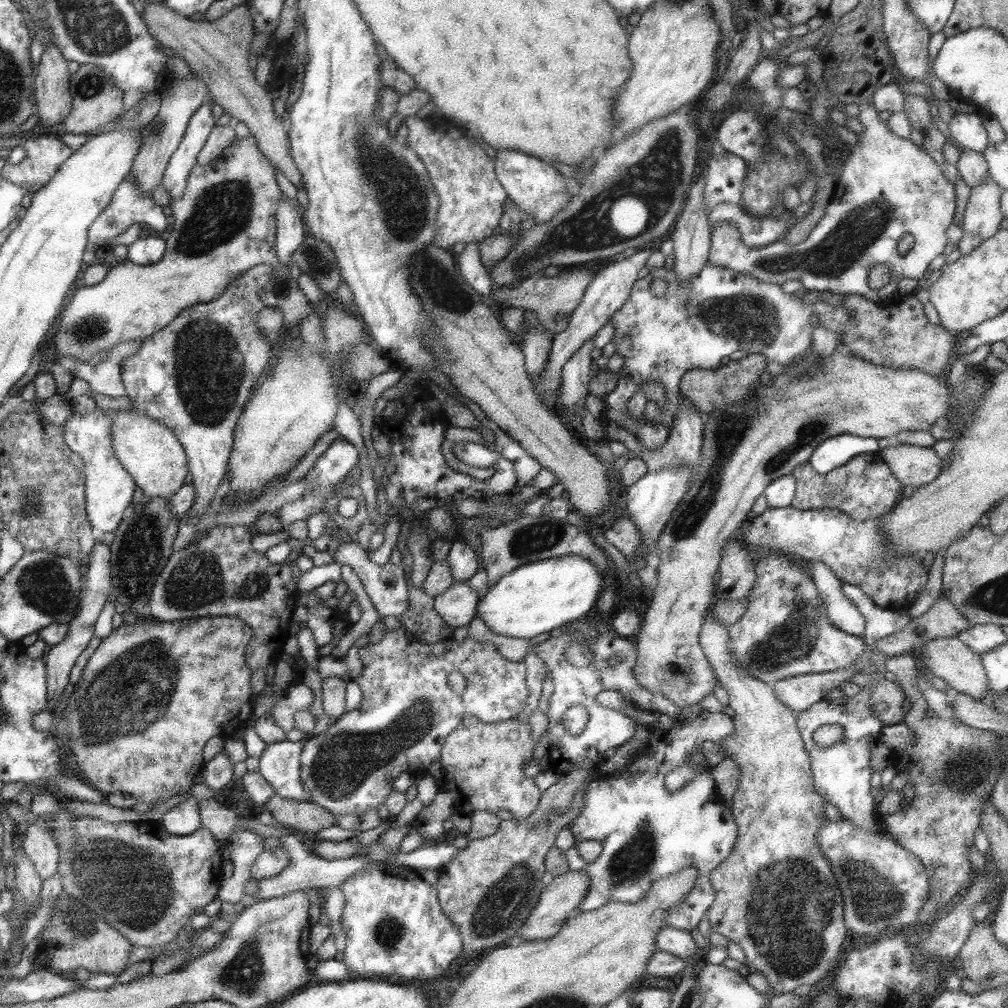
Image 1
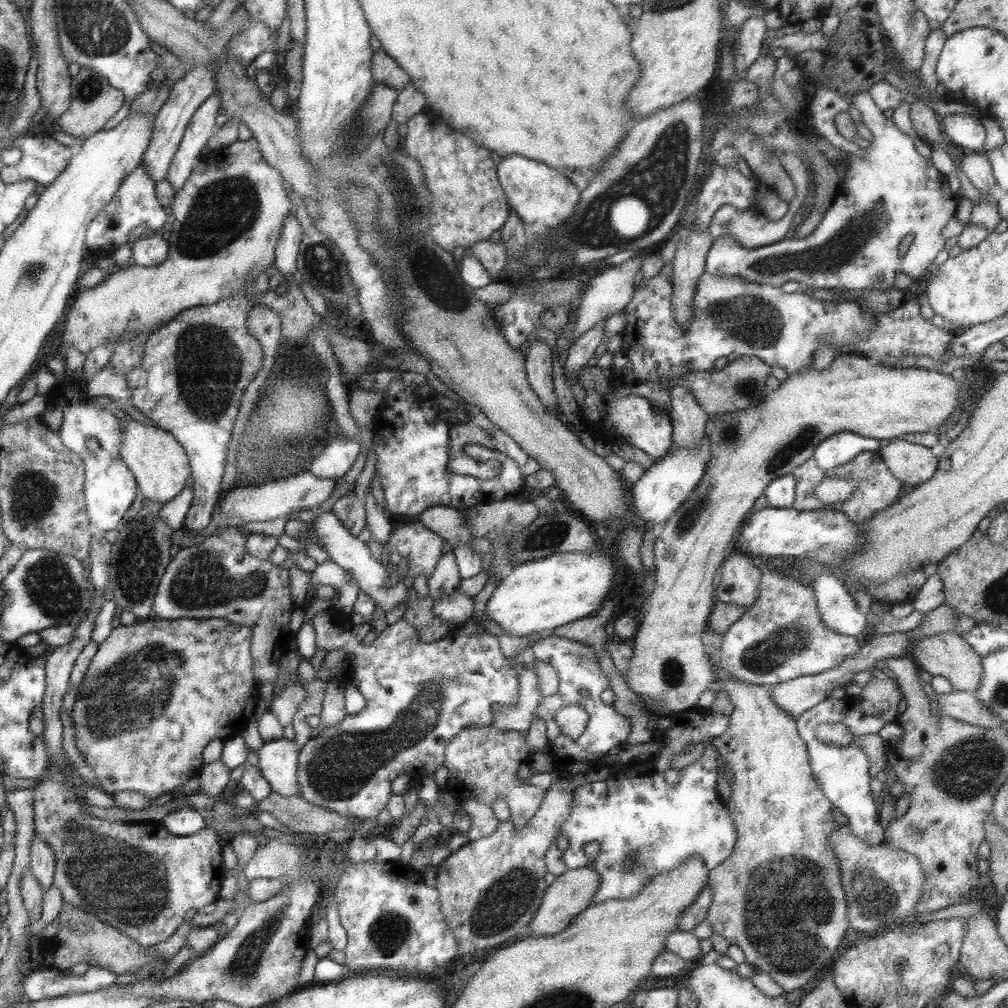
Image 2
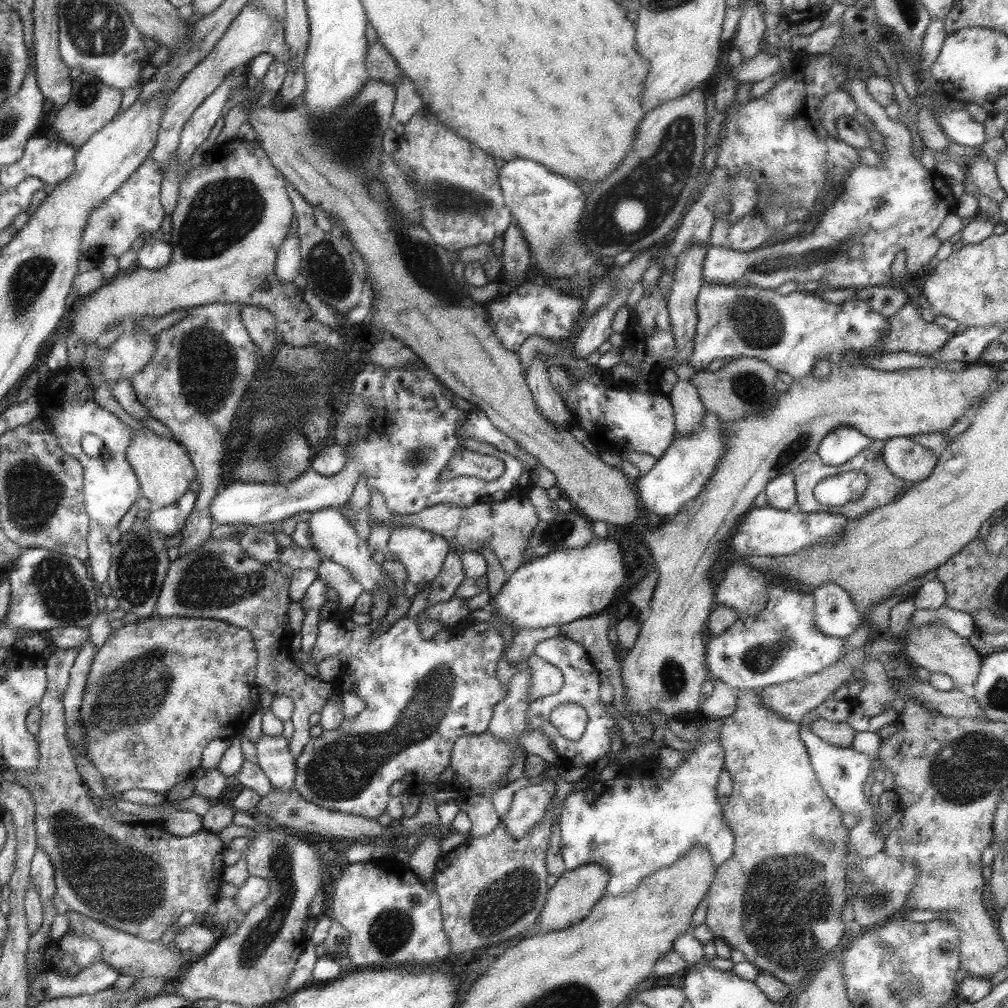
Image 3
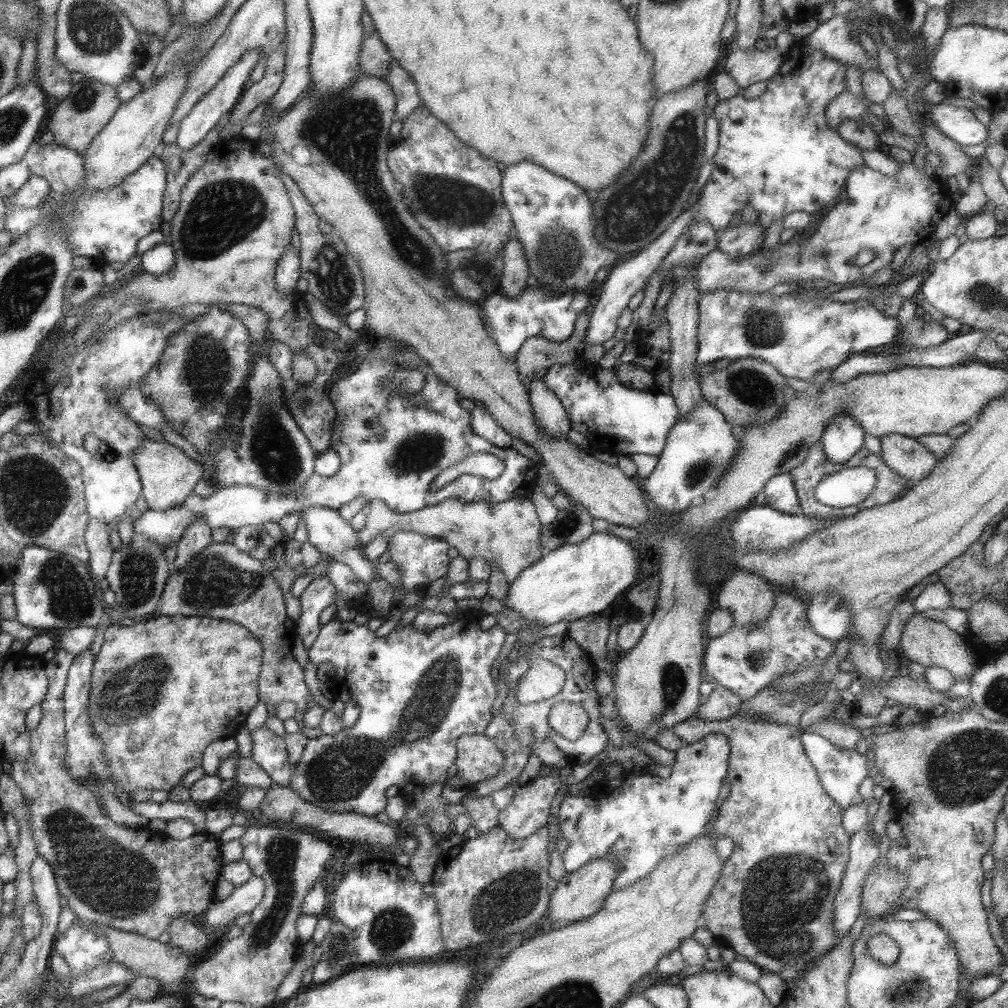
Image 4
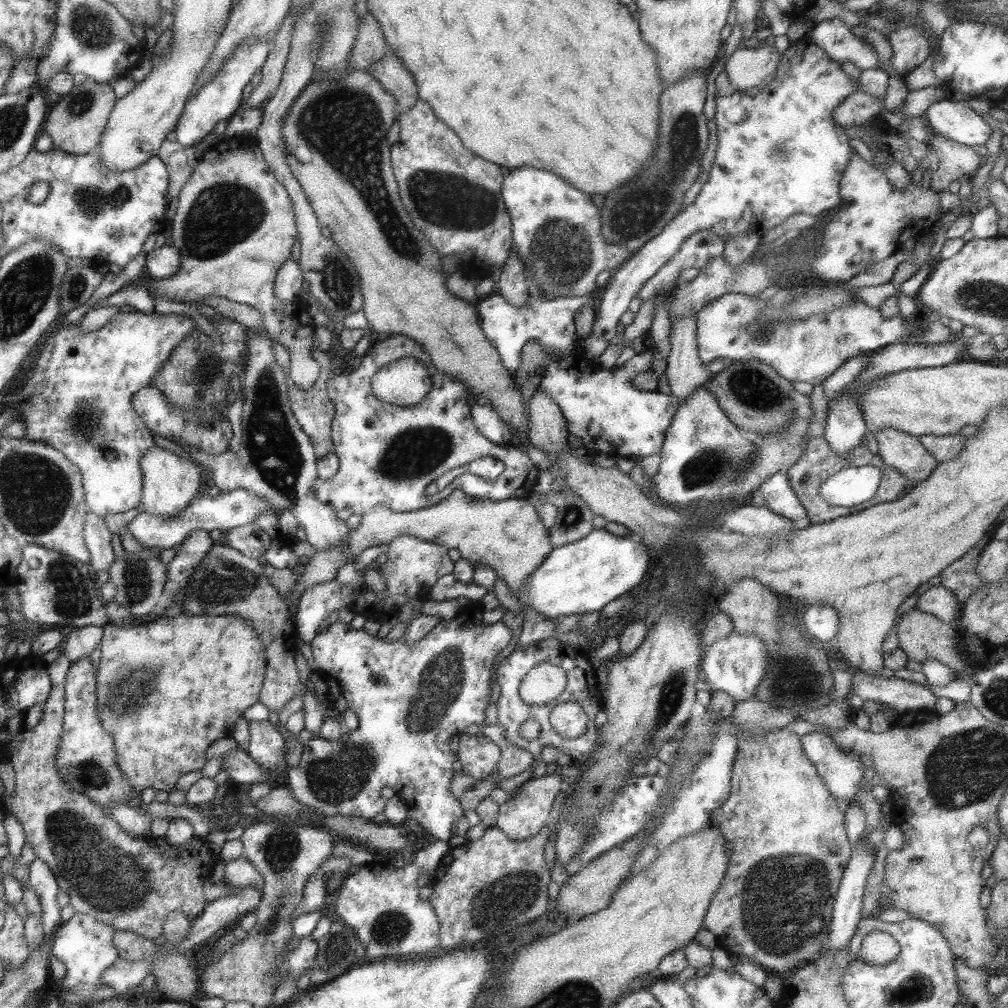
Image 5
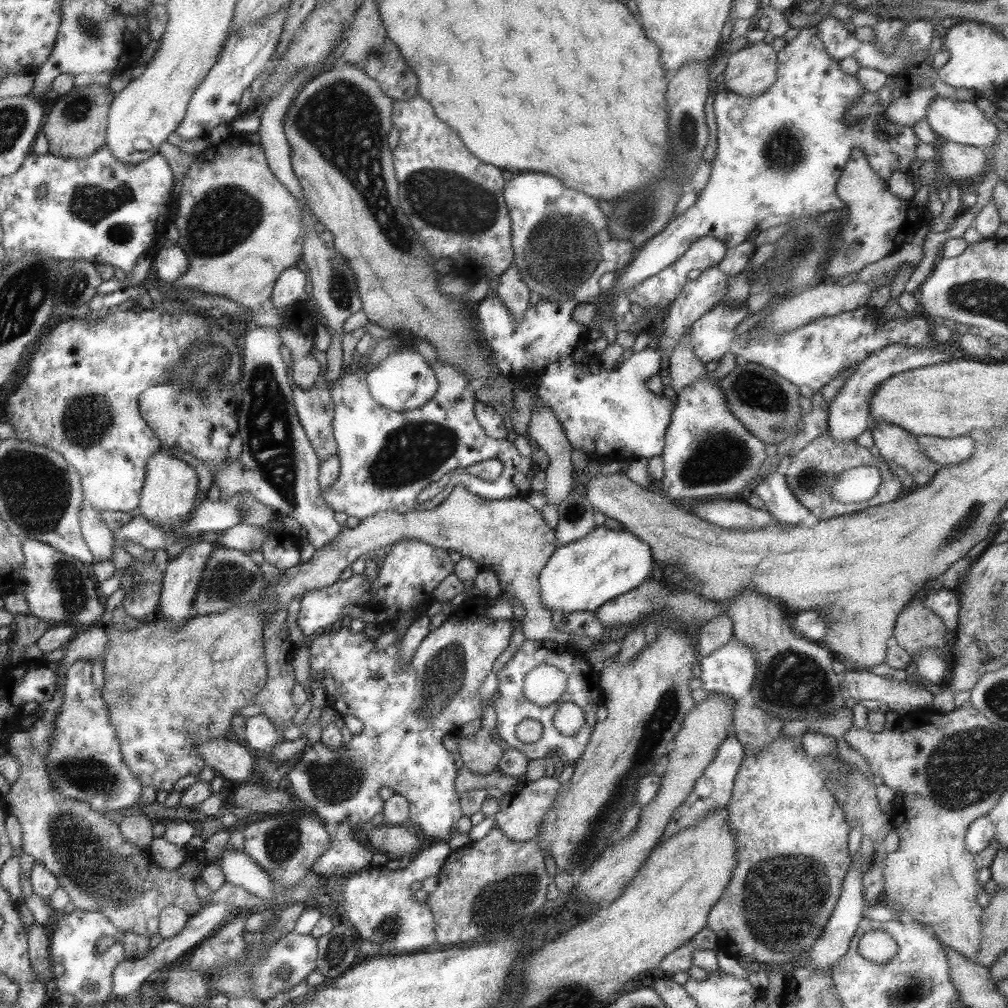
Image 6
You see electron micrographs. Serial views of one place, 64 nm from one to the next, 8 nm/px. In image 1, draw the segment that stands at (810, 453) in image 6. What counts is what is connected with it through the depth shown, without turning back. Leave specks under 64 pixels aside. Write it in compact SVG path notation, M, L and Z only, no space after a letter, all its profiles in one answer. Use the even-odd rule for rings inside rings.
M879 452L855 456L847 464L827 472L819 474L809 464L797 466L791 476L795 478L795 496L791 500L791 508L797 510L821 510L821 508L837 508L851 516L857 522L865 522L871 518L885 516L897 502L897 494L903 488L901 482L891 474L889 466L883 462ZM827 490L835 490L835 494L827 494Z

